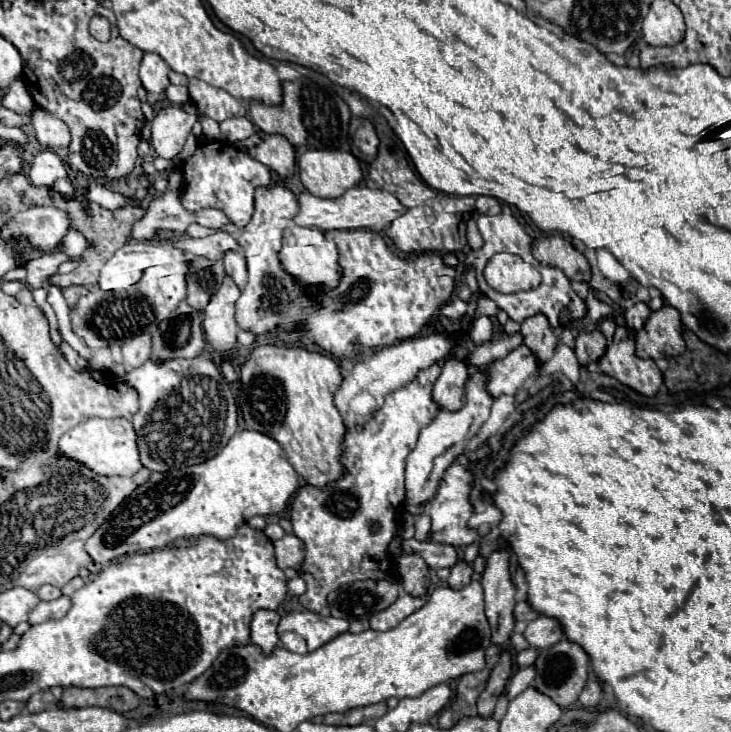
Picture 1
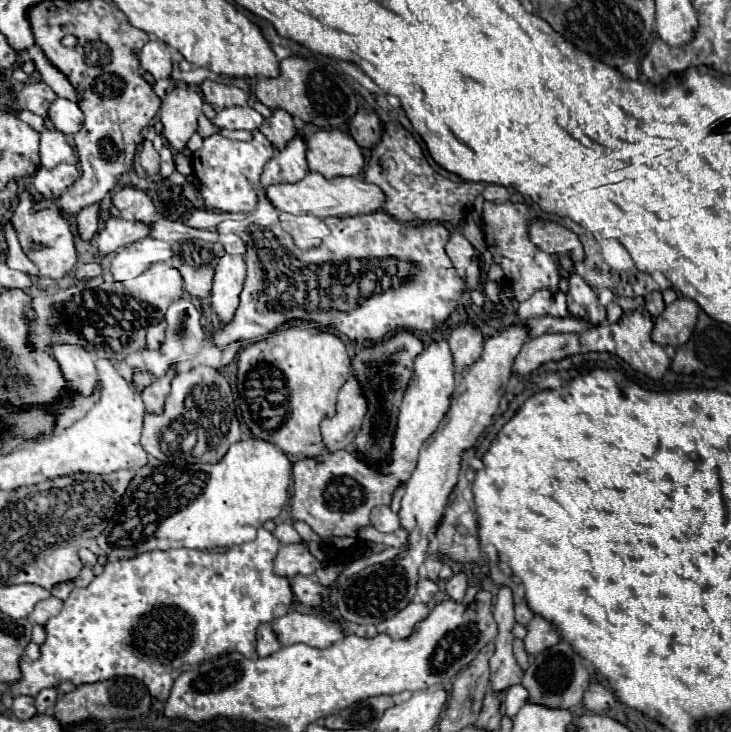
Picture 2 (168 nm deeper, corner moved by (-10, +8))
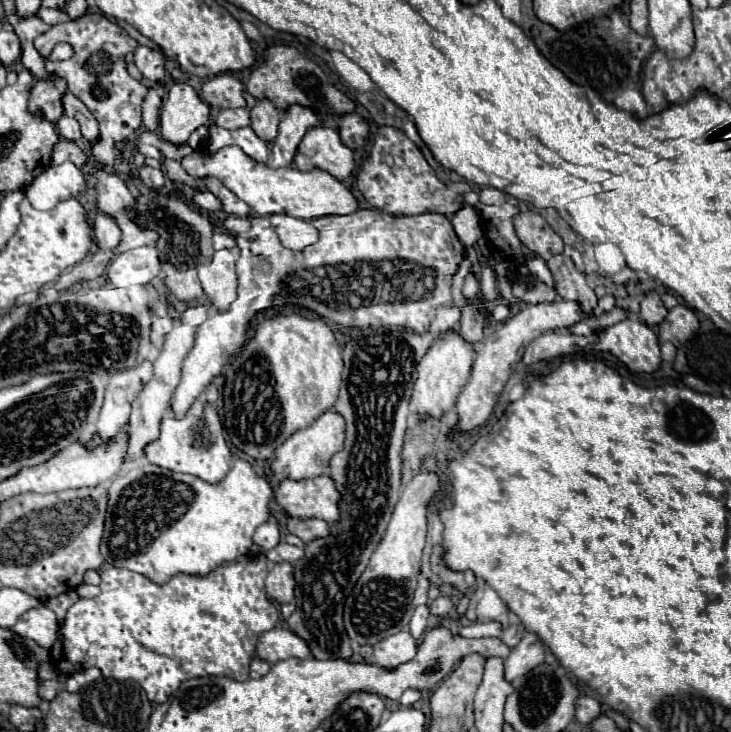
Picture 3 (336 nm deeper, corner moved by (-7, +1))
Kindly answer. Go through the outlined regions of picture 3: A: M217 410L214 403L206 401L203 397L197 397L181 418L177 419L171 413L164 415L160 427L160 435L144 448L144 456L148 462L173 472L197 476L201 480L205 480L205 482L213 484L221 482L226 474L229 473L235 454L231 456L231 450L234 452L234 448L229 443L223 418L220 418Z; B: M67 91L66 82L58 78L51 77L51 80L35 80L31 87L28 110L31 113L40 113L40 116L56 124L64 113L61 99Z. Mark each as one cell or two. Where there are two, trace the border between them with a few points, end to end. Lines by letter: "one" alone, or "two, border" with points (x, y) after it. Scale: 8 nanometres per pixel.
A: one
B: one

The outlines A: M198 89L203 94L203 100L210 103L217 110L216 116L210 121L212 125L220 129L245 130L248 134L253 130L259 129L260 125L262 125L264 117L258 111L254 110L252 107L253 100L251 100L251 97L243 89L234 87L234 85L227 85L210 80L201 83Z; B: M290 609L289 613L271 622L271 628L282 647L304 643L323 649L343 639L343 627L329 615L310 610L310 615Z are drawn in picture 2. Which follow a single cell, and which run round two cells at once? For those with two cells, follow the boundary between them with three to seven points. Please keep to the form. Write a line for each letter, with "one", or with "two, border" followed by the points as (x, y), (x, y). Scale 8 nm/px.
A: two, border (251, 106), (233, 105), (217, 110)
B: one

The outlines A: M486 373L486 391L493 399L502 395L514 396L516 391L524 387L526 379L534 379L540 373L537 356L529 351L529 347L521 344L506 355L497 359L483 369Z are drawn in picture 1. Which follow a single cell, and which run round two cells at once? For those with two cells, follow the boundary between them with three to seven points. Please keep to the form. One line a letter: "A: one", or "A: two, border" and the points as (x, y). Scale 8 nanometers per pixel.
A: one

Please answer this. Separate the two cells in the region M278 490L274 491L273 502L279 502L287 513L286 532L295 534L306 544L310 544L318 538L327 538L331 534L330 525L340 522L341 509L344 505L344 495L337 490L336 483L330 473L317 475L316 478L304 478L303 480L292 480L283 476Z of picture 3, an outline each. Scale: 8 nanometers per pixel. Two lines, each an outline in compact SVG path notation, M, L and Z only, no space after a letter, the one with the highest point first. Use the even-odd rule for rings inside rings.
M330 473L303 480L283 476L280 481L278 490L274 491L273 502L279 502L287 510L285 516L316 518L330 525L340 522L344 495L337 490Z
M287 517L286 521L289 521L287 522L287 529L285 529L286 532L295 534L306 544L310 544L318 538L327 538L331 534L330 524L325 520Z

